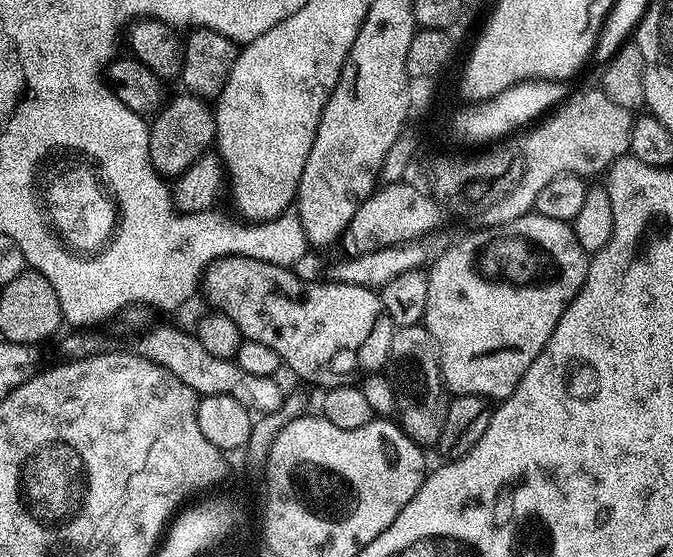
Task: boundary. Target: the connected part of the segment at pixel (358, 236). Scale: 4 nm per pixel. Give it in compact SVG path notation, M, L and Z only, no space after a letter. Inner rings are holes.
M385 183L367 196L362 206L358 206L342 237L342 244L349 248L349 253L373 252L379 248L409 244L437 231L442 212L435 196L408 183Z

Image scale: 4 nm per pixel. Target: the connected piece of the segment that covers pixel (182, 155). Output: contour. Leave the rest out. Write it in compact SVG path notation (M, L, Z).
M183 94L167 101L159 112L151 117L148 129L150 162L154 170L165 178L181 176L194 161L213 147L216 138L216 117L209 101L199 96Z

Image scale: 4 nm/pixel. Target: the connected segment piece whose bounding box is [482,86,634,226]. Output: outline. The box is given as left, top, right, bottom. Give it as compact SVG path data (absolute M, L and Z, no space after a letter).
M593 86L585 92L573 91L563 103L549 111L525 138L524 148L522 147L522 178L502 200L496 200L484 209L482 219L485 220L485 225L509 224L529 215L536 207L538 193L553 178L591 178L599 172L600 175L607 173L609 166L628 152L628 133L632 131L633 119L633 113L610 102L610 98L606 98L606 94L599 87Z

